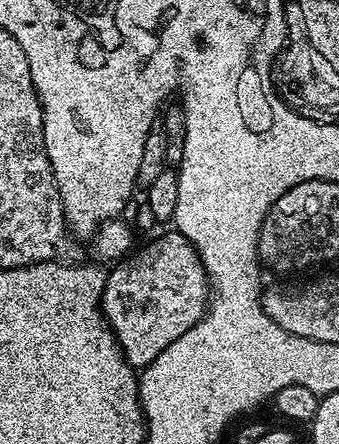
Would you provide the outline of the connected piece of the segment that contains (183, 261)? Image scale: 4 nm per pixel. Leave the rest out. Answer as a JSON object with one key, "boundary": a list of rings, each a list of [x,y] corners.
{"boundary":[[[169,230],[165,236],[152,240],[144,249],[133,251],[130,258],[125,258],[115,265],[113,272],[107,273],[104,281],[104,299],[102,311],[108,327],[116,335],[120,349],[129,364],[137,370],[143,370],[170,346],[186,330],[190,330],[204,317],[206,309],[210,304],[210,281],[204,263],[196,253],[192,243],[175,230]]]}

